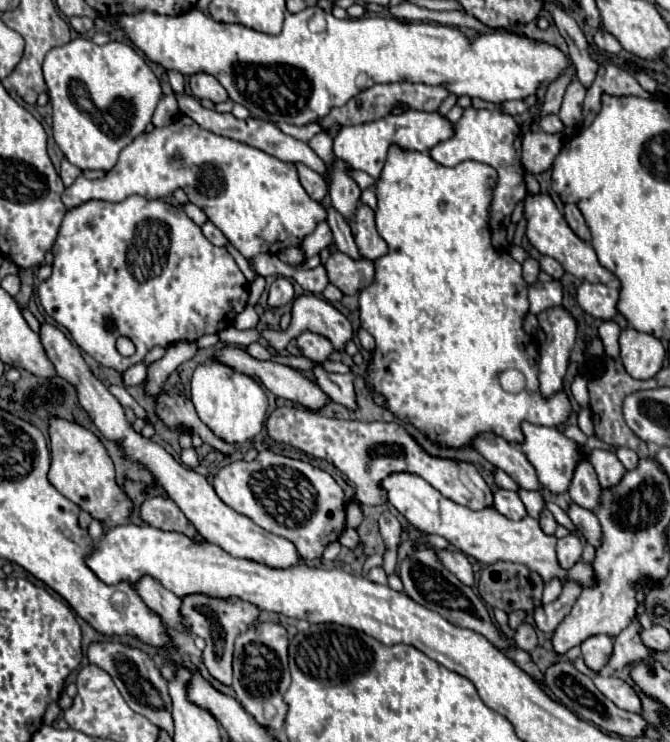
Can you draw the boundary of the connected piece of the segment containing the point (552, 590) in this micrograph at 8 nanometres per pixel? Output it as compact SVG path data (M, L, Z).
M557 578L551 580L551 582L545 586L545 590L543 590L543 604L553 602L553 600L561 594L561 590L563 590L563 584L561 584Z

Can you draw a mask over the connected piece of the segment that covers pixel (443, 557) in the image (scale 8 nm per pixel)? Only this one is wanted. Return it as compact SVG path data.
M435 550L435 554L437 554L439 562L443 564L443 568L447 568L451 574L455 574L465 586L475 584L471 562L463 552L459 552L459 550Z

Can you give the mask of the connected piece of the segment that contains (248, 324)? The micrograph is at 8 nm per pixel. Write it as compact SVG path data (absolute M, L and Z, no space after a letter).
M245 306L245 310L235 318L235 322L233 322L233 326L237 328L237 330L247 330L247 328L255 328L257 326L257 322L259 322L260 318L257 316L257 312L255 312L255 308L253 306Z

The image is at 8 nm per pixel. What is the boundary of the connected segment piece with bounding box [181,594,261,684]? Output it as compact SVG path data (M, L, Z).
M187 594L181 596L181 616L183 624L189 630L195 630L199 638L205 640L203 650L203 662L213 678L217 678L221 684L231 684L231 658L233 658L233 644L235 638L253 626L259 620L259 608L251 602L239 600L235 596L231 598L211 598L207 594Z

